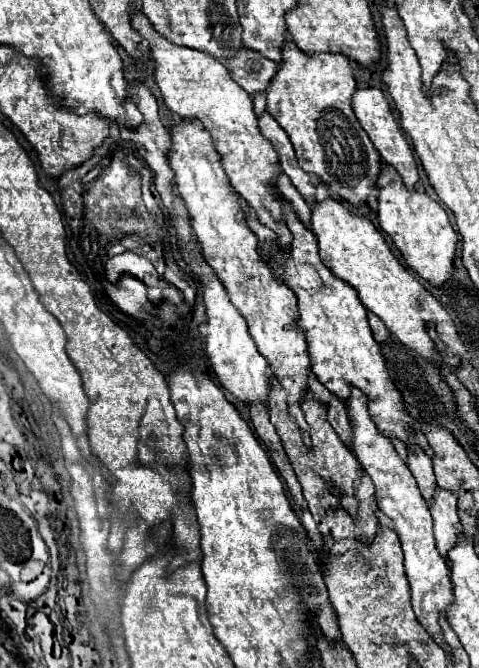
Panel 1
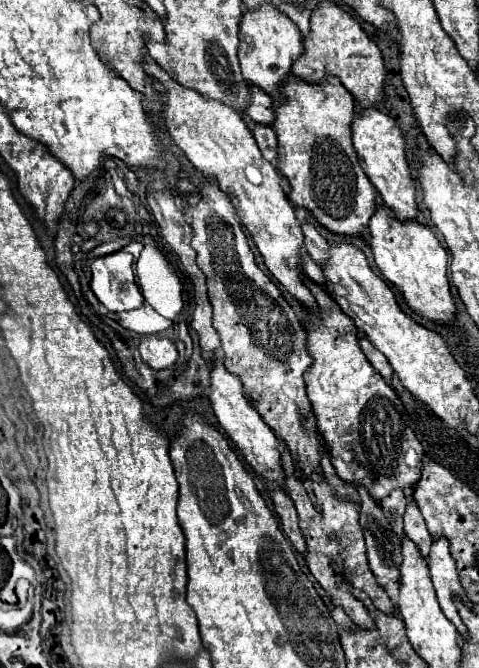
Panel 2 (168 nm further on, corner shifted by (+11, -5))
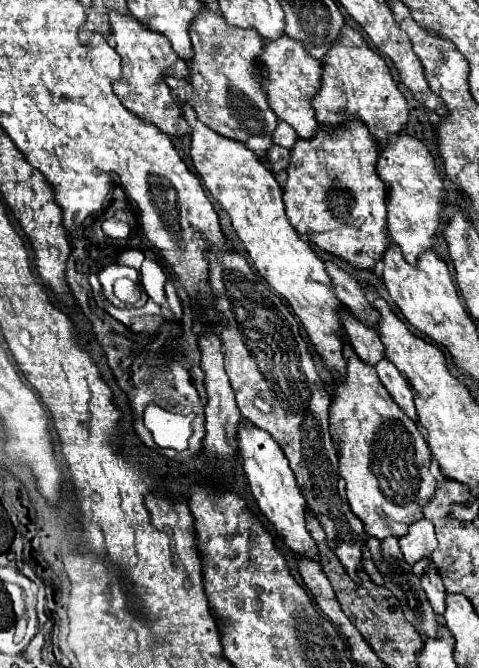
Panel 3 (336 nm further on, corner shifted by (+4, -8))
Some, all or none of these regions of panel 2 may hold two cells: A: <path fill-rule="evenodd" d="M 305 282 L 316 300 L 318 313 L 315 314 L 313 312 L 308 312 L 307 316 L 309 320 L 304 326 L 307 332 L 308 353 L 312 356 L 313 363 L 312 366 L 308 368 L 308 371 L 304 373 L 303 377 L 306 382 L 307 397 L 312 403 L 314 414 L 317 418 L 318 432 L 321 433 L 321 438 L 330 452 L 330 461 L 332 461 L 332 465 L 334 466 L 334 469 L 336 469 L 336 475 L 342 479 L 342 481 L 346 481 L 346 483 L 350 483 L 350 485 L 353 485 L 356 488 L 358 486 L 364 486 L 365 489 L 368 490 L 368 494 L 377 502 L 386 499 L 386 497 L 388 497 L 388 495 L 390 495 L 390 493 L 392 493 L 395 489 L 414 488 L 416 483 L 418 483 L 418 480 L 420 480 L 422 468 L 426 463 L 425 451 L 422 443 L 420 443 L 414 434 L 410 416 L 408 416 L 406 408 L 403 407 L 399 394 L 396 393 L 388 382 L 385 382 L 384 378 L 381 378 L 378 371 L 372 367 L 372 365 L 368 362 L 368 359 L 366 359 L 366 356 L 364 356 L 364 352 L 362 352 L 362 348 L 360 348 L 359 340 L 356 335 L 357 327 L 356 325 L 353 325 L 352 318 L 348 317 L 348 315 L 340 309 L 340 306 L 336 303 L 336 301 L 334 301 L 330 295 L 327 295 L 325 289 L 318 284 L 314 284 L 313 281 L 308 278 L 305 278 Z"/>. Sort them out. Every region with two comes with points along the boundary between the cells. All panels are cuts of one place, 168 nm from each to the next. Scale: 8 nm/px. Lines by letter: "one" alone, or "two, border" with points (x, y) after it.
A: one

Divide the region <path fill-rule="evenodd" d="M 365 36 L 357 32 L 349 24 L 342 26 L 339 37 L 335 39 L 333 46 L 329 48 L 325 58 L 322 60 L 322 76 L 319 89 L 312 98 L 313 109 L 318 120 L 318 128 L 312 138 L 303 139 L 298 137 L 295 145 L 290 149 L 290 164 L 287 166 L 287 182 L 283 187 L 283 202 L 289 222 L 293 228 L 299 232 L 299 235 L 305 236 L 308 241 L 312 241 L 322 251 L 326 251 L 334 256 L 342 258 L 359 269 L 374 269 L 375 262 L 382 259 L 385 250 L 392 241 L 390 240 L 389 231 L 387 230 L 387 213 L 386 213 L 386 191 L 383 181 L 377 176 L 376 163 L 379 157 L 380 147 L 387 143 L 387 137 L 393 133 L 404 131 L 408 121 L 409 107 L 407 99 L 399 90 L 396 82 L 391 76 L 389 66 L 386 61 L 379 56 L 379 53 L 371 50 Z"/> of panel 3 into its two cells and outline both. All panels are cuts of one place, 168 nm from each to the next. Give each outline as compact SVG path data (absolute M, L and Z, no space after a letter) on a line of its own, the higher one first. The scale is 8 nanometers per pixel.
M349 24L342 26L339 37L322 60L322 76L312 105L318 123L337 126L350 118L357 118L367 125L371 137L382 146L390 134L404 131L409 107L386 61L371 50L365 40L365 36Z
M350 118L345 121L343 125L329 126L318 123L318 128L312 138L303 139L298 137L295 145L290 149L290 164L287 166L285 172L287 172L287 182L283 187L283 202L285 204L285 211L289 222L293 225L293 228L299 232L299 235L305 236L308 241L312 241L322 251L326 251L334 256L342 258L351 263L359 269L374 269L375 262L382 259L385 250L389 247L392 241L390 240L389 231L387 230L387 213L386 213L386 191L383 181L377 176L376 163L379 157L380 145L377 141L371 137L367 125L357 118Z

